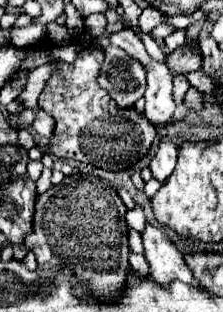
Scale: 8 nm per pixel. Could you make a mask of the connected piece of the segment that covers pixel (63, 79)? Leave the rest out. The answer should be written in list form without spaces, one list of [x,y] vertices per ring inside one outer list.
[[[92,42],[80,52],[74,64],[62,62],[50,76],[40,94],[40,108],[56,120],[54,136],[50,138],[50,152],[62,160],[78,160],[106,170],[124,170],[142,156],[146,156],[156,130],[134,108],[118,108],[110,94],[98,84],[98,70],[102,68],[102,50]]]

